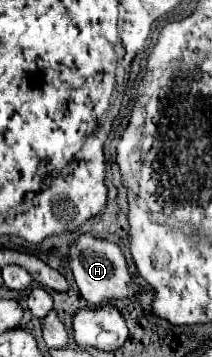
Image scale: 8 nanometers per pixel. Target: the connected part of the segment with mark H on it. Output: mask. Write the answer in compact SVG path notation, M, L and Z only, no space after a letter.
M80 234L78 240L68 246L68 258L72 258L70 270L74 274L82 298L92 306L100 306L102 302L112 302L116 298L126 298L126 296L136 298L142 294L142 290L130 280L124 254L120 246L114 242L100 240L92 234Z

